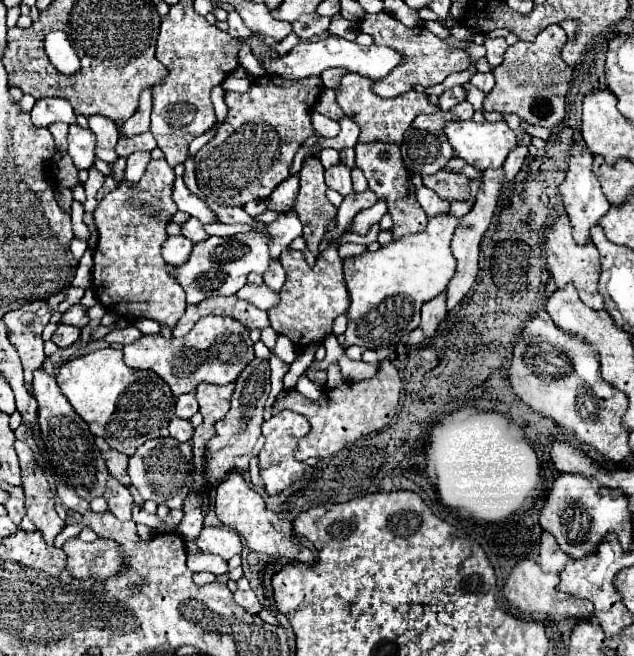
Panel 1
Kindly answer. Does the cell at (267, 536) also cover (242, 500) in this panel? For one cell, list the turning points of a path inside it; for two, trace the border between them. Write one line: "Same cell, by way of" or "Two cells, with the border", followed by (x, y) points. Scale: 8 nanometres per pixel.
Same cell, by way of (264, 537)

